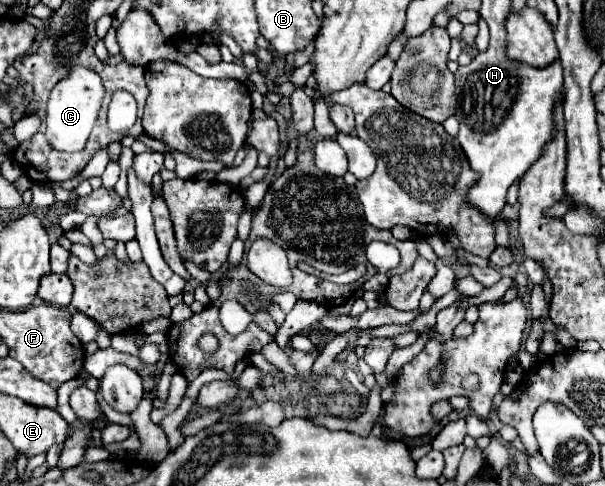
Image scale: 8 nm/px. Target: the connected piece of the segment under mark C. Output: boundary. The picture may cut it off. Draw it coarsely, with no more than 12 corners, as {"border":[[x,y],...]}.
{"border":[[74,66],[46,110],[46,138],[62,152],[84,148],[104,86]]}

